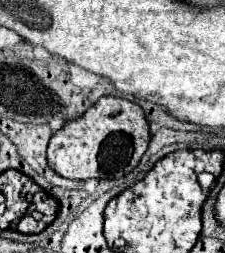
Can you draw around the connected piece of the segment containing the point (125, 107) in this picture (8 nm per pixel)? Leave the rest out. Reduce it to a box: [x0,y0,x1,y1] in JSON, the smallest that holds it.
[48,98,150,180]

